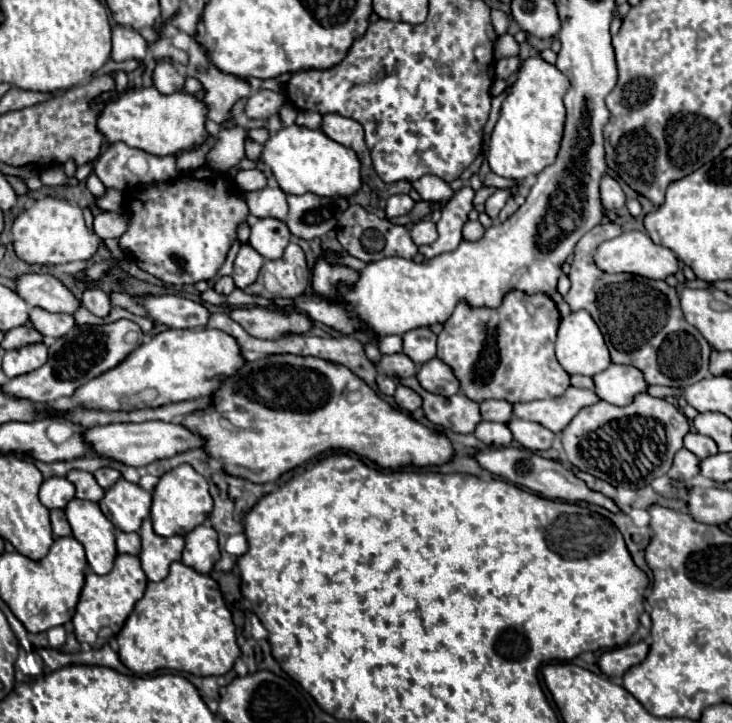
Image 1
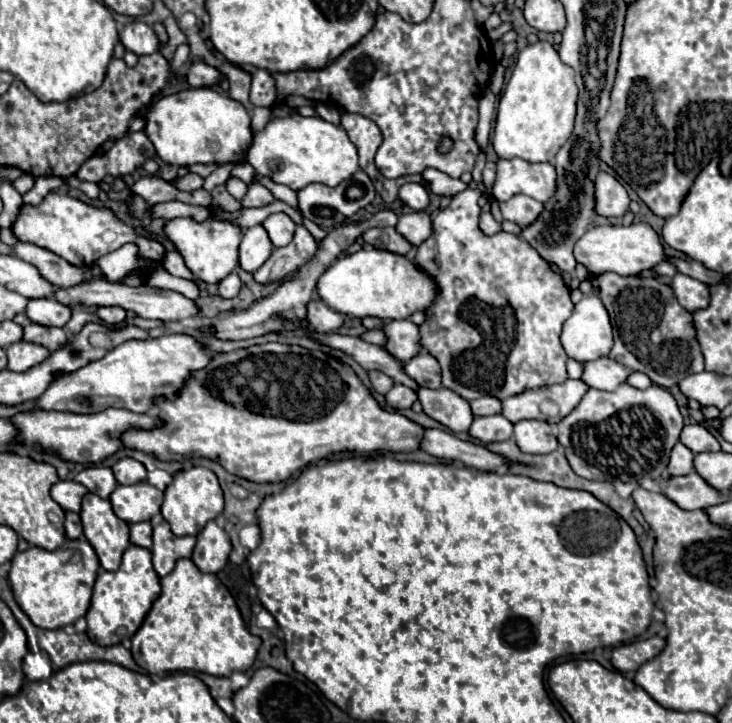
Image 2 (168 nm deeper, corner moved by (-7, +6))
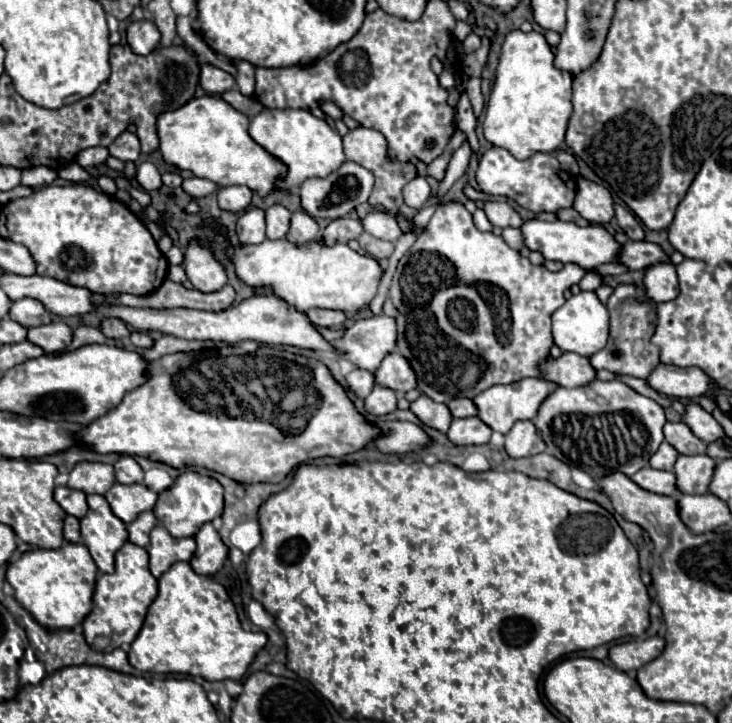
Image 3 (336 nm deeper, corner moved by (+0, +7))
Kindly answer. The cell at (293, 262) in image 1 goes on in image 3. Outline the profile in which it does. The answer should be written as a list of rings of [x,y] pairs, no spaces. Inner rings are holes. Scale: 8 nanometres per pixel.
[[[295,212],[291,216],[291,228],[287,232],[287,240],[293,240],[293,244],[307,244],[317,236],[319,236],[319,224],[311,216],[307,216],[307,212]]]

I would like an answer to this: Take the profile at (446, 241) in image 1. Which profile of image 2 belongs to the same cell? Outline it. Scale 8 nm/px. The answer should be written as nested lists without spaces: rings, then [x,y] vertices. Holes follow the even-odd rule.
[[[480,151],[472,169],[472,183],[466,191],[452,197],[450,205],[432,221],[430,237],[416,249],[414,265],[426,271],[434,279],[438,293],[434,303],[424,311],[426,321],[420,325],[420,345],[440,363],[442,387],[454,391],[456,395],[472,401],[476,397],[492,395],[496,399],[506,399],[518,395],[526,389],[536,389],[544,385],[564,383],[566,375],[566,351],[560,343],[562,323],[572,315],[574,303],[570,299],[570,289],[560,273],[554,273],[546,259],[540,257],[536,249],[530,247],[526,239],[512,233],[496,233],[492,237],[484,235],[478,227],[478,199],[480,193],[474,185],[482,181],[482,169],[486,163],[486,153]]]

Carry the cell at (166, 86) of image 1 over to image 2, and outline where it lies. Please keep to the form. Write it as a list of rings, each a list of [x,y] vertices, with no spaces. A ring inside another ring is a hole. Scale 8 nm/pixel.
[[[202,61],[194,63],[186,75],[190,87],[216,87],[224,79],[224,75],[216,67],[210,67]]]

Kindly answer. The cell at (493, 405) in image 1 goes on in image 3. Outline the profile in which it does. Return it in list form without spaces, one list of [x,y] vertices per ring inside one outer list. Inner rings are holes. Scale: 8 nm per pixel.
[[[455,398],[447,406],[455,418],[477,416],[477,408],[473,408],[473,400],[469,400],[469,398]]]

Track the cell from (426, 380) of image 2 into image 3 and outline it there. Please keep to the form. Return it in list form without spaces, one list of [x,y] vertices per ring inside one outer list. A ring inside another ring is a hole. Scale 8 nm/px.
[[[391,352],[385,356],[379,370],[375,372],[375,378],[381,386],[403,394],[417,388],[417,376],[413,368],[409,368],[409,360],[405,360],[405,356],[401,356],[399,352]]]

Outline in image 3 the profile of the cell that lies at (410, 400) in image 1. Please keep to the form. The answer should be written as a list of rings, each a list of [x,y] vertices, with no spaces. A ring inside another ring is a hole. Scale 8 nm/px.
[[[375,386],[373,392],[365,398],[365,410],[375,416],[389,414],[389,412],[397,410],[397,394],[391,388]]]

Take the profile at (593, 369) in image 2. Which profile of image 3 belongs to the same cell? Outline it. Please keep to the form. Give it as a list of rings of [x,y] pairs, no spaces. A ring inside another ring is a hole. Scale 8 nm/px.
[[[563,352],[559,360],[549,358],[547,362],[543,362],[541,370],[545,380],[557,382],[563,388],[585,386],[597,378],[597,370],[589,364],[589,358],[573,354],[573,352]]]

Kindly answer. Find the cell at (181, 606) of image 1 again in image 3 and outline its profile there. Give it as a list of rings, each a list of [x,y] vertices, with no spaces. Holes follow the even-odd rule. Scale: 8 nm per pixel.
[[[189,562],[173,564],[165,576],[159,578],[159,594],[149,606],[147,618],[143,622],[141,632],[131,644],[129,662],[139,672],[153,672],[153,674],[189,674],[201,676],[205,680],[241,680],[255,658],[255,654],[265,646],[267,634],[265,632],[245,632],[239,624],[235,606],[227,596],[225,588],[217,584],[211,576],[197,576]]]

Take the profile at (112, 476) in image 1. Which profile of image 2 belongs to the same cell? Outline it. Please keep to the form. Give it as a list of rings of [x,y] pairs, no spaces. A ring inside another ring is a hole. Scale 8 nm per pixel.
[[[124,457],[120,459],[114,467],[114,477],[120,485],[134,485],[134,483],[140,483],[140,481],[146,481],[146,467],[136,461],[136,459],[130,459],[130,457]]]

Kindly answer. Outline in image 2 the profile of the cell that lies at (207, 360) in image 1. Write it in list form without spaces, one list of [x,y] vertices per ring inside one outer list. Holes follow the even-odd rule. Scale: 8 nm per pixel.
[[[164,335],[160,339],[146,341],[126,341],[102,359],[90,361],[88,365],[72,371],[60,373],[52,379],[48,389],[36,399],[36,407],[44,411],[62,411],[90,415],[104,409],[128,409],[132,413],[146,413],[152,407],[152,397],[160,393],[176,393],[180,381],[192,373],[192,369],[202,369],[210,359],[202,345],[198,345],[190,335]]]

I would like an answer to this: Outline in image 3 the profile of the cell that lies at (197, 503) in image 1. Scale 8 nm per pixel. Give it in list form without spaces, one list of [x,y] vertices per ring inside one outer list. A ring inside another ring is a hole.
[[[193,470],[183,472],[177,476],[177,480],[173,482],[171,488],[167,488],[165,492],[159,494],[153,512],[173,538],[195,536],[197,530],[205,522],[211,522],[213,518],[221,516],[221,512],[223,512],[223,486],[211,476],[203,476],[203,474],[193,472]]]

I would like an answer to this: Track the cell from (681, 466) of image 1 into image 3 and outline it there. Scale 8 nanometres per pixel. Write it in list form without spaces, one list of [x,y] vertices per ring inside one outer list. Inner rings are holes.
[[[663,442],[659,446],[659,450],[651,456],[649,464],[657,470],[673,470],[673,464],[677,462],[677,456],[679,456],[679,452],[669,442]]]

